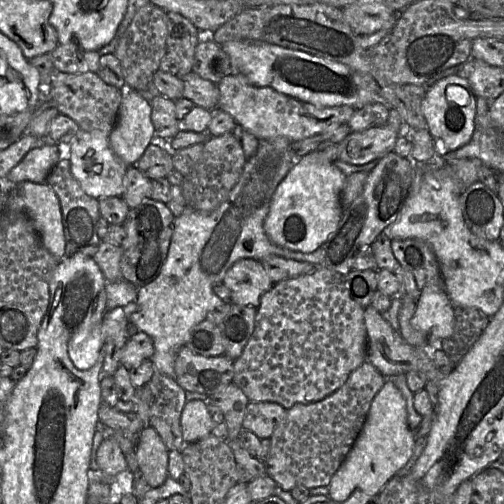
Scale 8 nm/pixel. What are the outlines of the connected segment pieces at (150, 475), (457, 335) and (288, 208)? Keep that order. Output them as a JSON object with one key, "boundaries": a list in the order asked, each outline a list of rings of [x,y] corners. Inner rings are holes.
{"boundaries":[[[[145,426],[139,435],[136,456],[140,470],[151,488],[160,487],[168,478],[168,452],[157,431]]],[[[455,305],[454,313],[453,333],[442,340],[440,348],[457,365],[482,335],[491,317],[477,308],[458,305]]],[[[317,151],[296,161],[278,185],[264,221],[264,230],[275,244],[303,253],[313,252],[335,231],[343,213],[341,194],[347,176],[333,162],[318,159]]]]}

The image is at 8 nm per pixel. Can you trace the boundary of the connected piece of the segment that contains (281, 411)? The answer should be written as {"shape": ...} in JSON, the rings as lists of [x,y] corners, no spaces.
{"shape":[[[249,402],[243,419],[243,429],[260,439],[271,438],[285,416],[286,409],[274,402]]]}

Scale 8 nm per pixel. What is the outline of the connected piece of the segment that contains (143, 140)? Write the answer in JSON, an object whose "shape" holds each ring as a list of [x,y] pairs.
{"shape":[[[134,89],[121,90],[123,97],[109,143],[125,164],[134,166],[155,137],[151,101]]]}

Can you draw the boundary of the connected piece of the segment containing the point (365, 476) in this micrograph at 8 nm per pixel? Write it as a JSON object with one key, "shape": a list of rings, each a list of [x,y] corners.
{"shape":[[[389,378],[372,401],[364,425],[345,460],[333,474],[329,489],[329,497],[333,502],[346,501],[355,490],[362,490],[368,495],[378,494],[397,472],[408,462],[414,452],[416,438],[408,425],[407,405],[404,396]]]}

